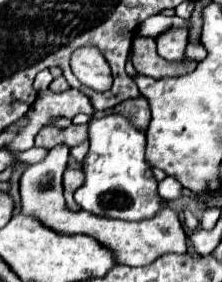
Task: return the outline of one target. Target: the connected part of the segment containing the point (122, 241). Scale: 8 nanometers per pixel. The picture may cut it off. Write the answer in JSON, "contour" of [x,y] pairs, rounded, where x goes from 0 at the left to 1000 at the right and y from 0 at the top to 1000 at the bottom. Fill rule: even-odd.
{"contour":[[[261,518],[234,525],[216,539],[216,553],[171,574],[171,582],[135,582],[99,624],[90,624],[90,752],[117,766],[162,773],[189,801],[261,823],[261,830],[387,830],[414,837],[423,851],[441,851],[468,879],[486,879],[514,901],[514,922],[532,936],[568,936],[568,943],[658,943],[676,936],[694,915],[757,901],[757,894],[793,894],[793,901],[829,901],[838,894],[838,830],[829,809],[793,766],[793,752],[775,738],[721,738],[721,752],[694,773],[667,780],[631,780],[631,787],[559,787],[559,780],[495,780],[468,766],[423,766],[405,752],[324,752],[297,738],[288,723],[288,688],[279,688],[279,617],[297,603],[306,582],[306,553],[315,532],[297,518]],[[207,667],[252,667],[261,688],[189,688]]]}

